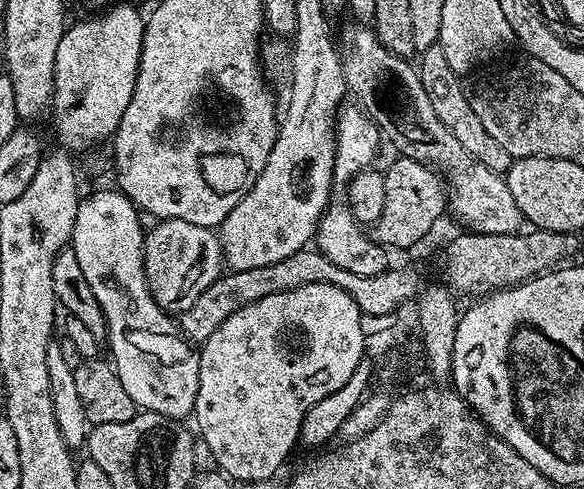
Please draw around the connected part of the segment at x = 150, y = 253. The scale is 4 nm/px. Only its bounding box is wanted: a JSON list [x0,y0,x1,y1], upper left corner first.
[145,219,221,313]

